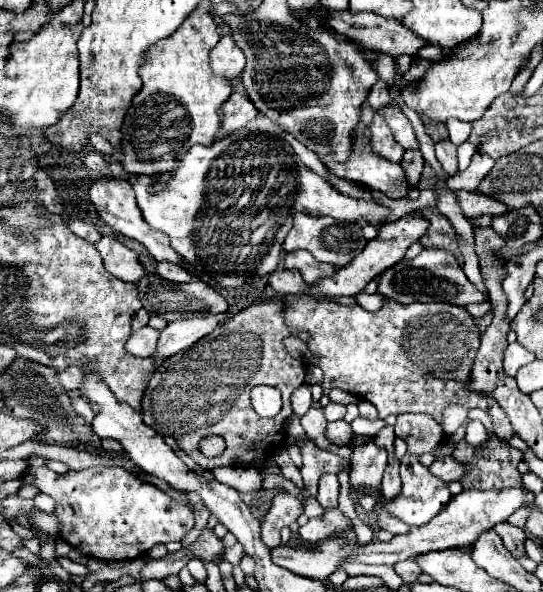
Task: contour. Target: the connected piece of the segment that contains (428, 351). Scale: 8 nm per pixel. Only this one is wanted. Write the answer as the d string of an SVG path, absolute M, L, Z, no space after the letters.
M285 294L287 324L293 328L307 328L311 332L309 350L319 356L323 370L323 388L341 388L371 402L379 410L379 418L389 414L425 412L441 420L441 412L449 404L463 404L467 408L481 408L493 420L497 438L513 436L507 414L495 400L467 392L467 372L479 348L479 330L473 316L447 302L403 306L387 300L379 312L367 312L359 304L343 306L333 300L303 300L303 296Z

